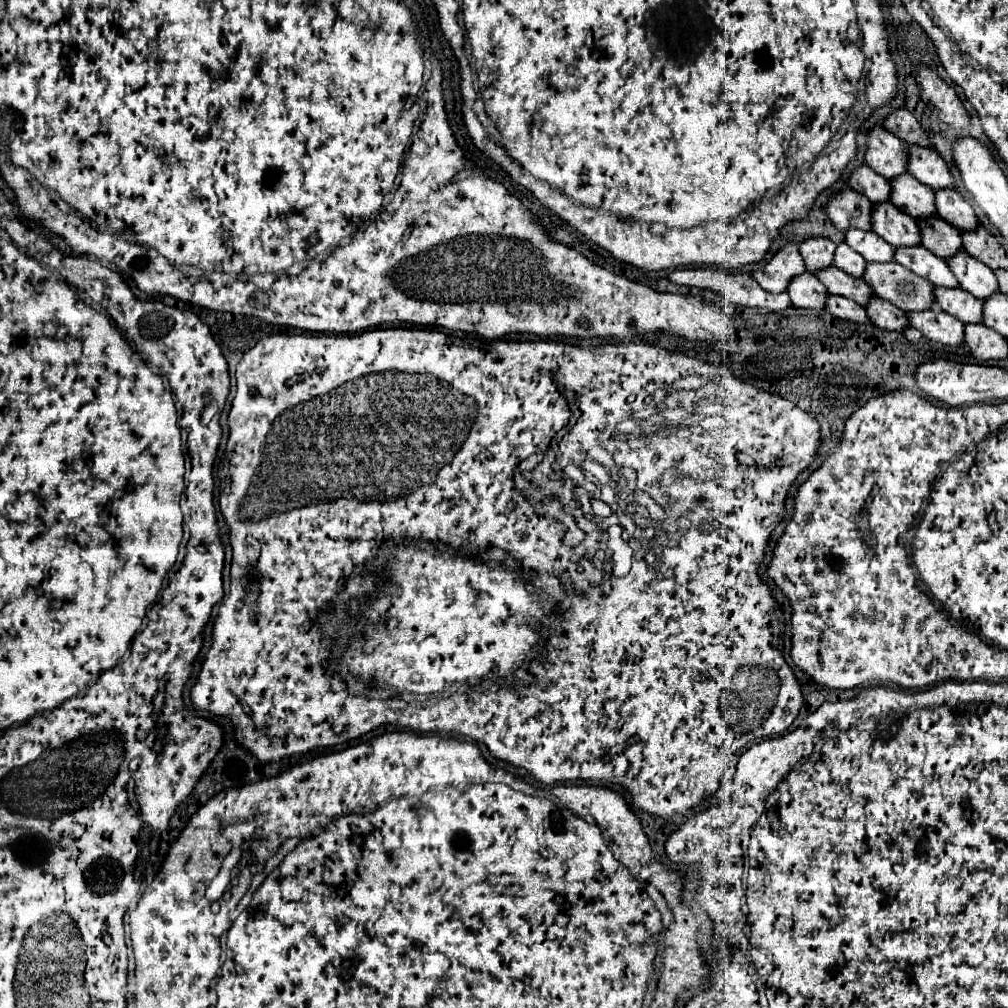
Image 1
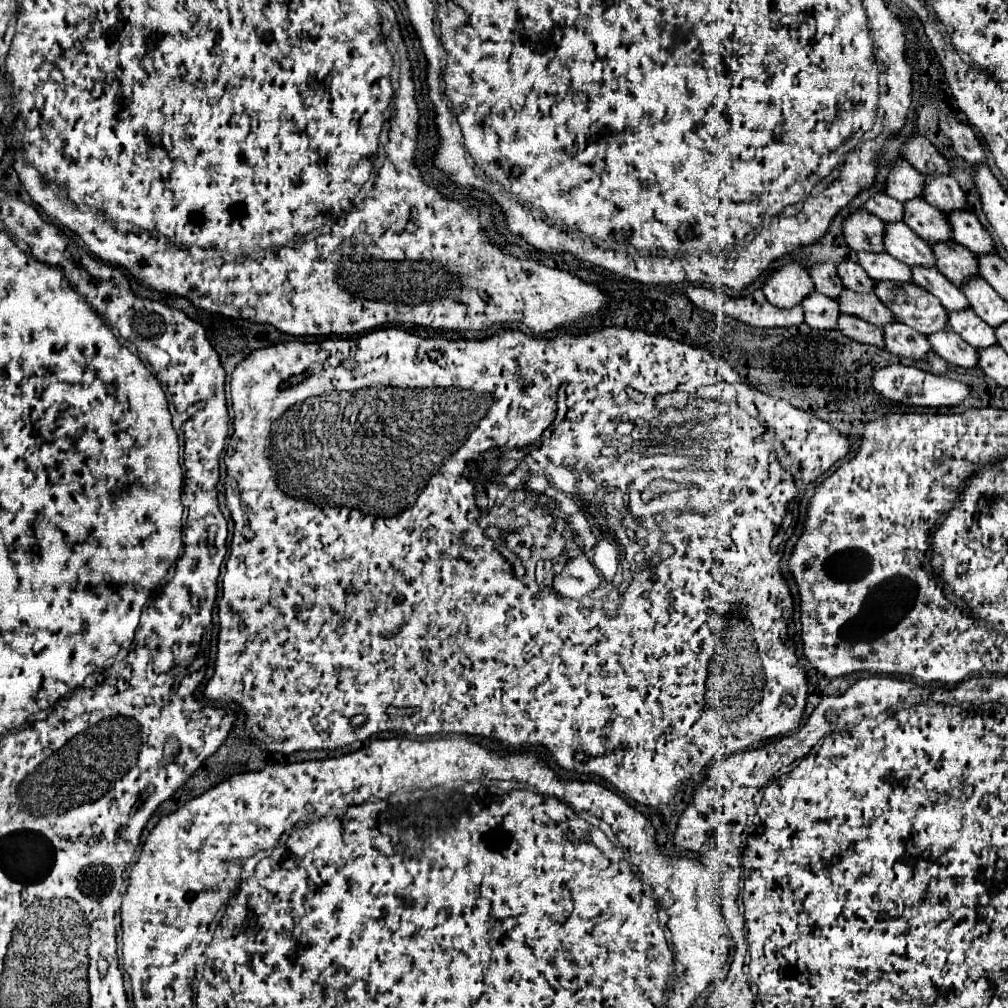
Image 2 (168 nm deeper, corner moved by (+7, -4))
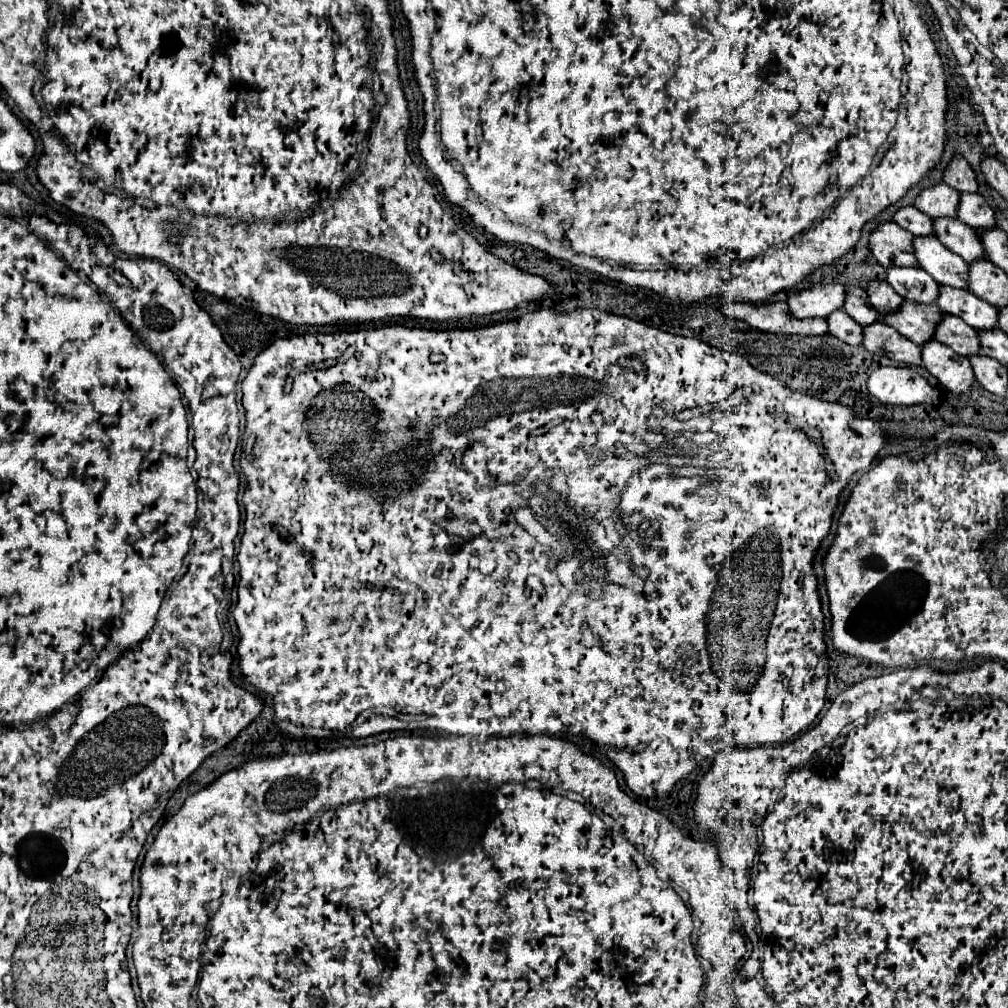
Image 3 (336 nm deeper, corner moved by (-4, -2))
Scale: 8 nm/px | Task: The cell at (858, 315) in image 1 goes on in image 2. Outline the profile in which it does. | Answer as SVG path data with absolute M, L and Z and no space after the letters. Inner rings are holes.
M840 313L838 331L844 333L846 337L854 339L854 341L876 345L876 347L884 347L882 329L876 327L876 325L868 325L866 321L860 321L858 317L848 317L846 313Z

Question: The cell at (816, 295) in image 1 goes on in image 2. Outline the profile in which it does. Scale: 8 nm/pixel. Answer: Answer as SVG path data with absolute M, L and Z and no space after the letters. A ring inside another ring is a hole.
M810 293L804 301L804 323L814 329L836 329L836 319L840 315L838 303L822 293Z

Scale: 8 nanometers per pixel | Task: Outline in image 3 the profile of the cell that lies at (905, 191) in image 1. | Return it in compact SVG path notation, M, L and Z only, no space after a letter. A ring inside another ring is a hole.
M935 219L935 235L937 239L949 247L953 253L961 255L967 263L973 263L975 259L983 259L983 243L977 235L977 231L971 231L965 223L959 223L959 219Z

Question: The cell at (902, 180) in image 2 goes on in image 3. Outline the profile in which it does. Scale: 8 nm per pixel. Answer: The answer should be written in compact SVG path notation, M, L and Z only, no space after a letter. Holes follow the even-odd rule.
M937 183L931 189L925 189L919 197L917 197L917 209L923 211L925 215L929 215L931 219L937 217L957 217L955 211L959 207L959 191L951 189L945 183Z

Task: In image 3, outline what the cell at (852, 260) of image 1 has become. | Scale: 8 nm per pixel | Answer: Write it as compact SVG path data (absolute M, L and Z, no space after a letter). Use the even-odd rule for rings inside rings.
M873 281L867 287L869 293L869 301L871 305L879 311L879 313L891 313L891 311L899 311L903 297L895 295L895 291L891 291L891 287L885 281Z

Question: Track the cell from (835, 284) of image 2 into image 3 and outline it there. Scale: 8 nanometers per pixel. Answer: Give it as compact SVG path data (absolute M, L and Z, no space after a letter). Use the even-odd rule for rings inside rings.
M847 287L847 301L843 307L861 327L879 321L879 313L867 303L867 291L861 287Z

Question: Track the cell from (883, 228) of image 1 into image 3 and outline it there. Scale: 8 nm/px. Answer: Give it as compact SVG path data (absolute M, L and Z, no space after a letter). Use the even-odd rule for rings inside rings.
M915 237L915 257L919 265L939 283L967 291L967 263L943 247L937 237Z

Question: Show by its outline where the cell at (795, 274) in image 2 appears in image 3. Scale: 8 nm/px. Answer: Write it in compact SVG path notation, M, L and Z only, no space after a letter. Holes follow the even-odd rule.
M831 283L831 285L813 285L809 291L791 293L787 299L791 313L797 319L813 319L831 315L831 311L837 311L845 303L845 287Z

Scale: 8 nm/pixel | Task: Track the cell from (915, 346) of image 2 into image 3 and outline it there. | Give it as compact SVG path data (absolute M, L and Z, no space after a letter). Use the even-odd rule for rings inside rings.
M929 341L921 345L923 351L923 365L925 369L951 393L971 397L971 389L975 383L975 373L969 363L969 359L963 359L961 355L955 355L949 347L943 347L943 343Z

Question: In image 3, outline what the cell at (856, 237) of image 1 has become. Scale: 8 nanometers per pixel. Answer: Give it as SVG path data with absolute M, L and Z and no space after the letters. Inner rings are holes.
M891 267L887 269L887 283L903 297L915 303L935 303L939 297L939 283L917 267Z

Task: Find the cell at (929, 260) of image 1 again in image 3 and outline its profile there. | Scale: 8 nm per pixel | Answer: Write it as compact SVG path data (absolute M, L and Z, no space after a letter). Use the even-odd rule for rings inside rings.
M941 287L941 295L937 305L951 315L961 317L965 323L975 327L977 331L989 331L997 327L999 311L991 307L987 301L979 299L971 291L961 291L953 287Z

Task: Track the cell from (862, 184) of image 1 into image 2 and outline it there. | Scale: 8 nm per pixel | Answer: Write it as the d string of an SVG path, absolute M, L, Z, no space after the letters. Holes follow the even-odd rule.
M886 193L872 195L872 197L866 201L864 209L866 209L868 213L880 217L882 221L900 221L900 219L902 219L902 213L904 213L902 203L896 201L896 199L892 199L892 197L888 197Z

